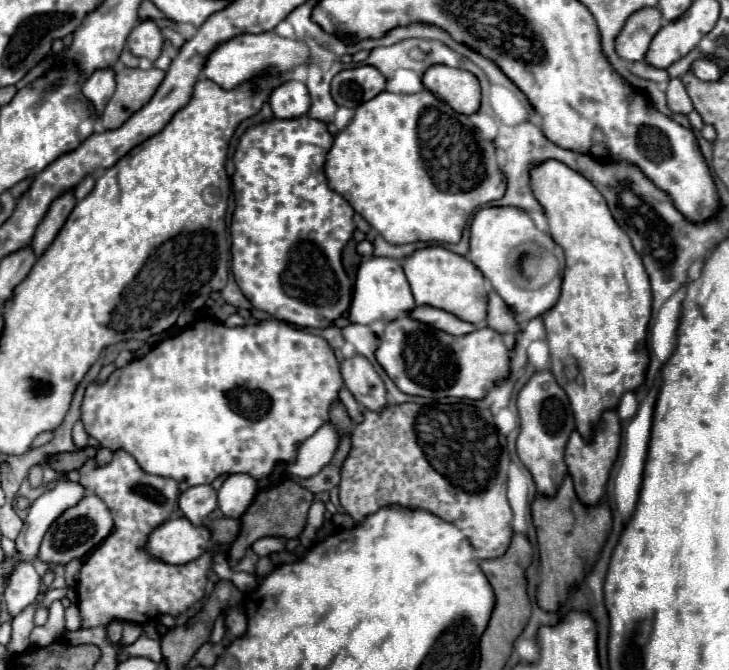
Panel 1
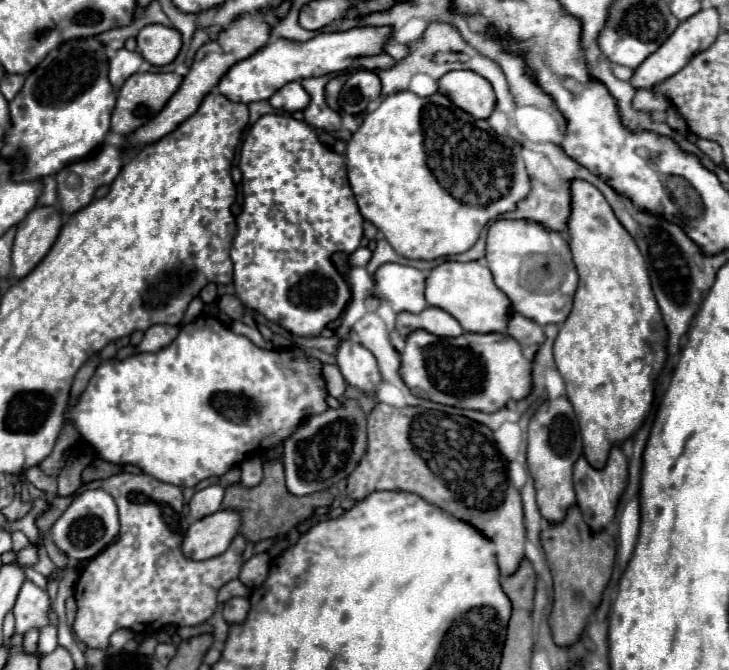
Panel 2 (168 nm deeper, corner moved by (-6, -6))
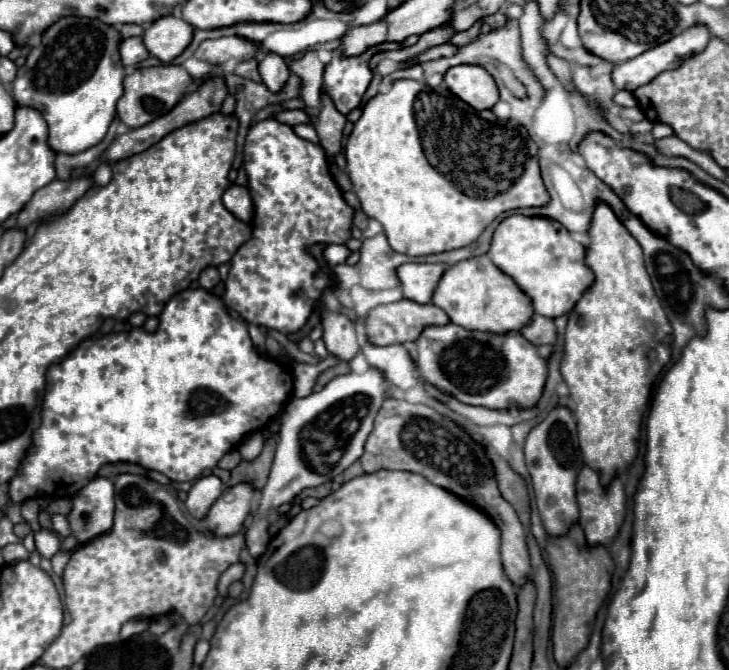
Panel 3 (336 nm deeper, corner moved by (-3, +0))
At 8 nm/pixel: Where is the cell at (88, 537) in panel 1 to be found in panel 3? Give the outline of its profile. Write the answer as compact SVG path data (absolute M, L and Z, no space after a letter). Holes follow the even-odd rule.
M93 478L73 496L73 508L67 514L71 536L85 544L113 526L113 482L107 478Z

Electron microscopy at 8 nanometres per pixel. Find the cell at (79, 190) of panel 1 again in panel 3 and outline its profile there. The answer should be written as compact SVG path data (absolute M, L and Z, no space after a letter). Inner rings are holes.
M99 164L93 172L93 186L105 186L111 180L111 166L109 164Z

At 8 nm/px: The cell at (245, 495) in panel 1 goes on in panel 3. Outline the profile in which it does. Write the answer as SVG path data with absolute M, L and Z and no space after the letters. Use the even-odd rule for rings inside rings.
M253 432L251 436L247 436L239 446L239 454L243 456L243 460L255 460L263 450L263 442L265 440L263 440L261 432Z

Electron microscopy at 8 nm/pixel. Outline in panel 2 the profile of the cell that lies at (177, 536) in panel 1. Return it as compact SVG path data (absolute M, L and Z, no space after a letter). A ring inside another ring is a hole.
M218 510L194 524L190 524L186 538L182 542L182 550L192 560L206 560L222 554L234 536L242 518L236 510Z

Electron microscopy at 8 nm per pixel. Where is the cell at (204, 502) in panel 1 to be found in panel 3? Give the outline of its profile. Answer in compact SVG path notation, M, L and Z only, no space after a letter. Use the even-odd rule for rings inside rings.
M203 476L199 478L191 490L189 490L189 498L185 502L187 510L191 516L195 518L205 518L205 514L209 512L211 504L221 496L223 492L223 482L217 476Z

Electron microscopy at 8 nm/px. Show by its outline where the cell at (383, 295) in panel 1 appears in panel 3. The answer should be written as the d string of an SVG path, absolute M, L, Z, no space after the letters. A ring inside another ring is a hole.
M401 264L395 274L401 282L403 298L413 300L417 304L431 302L433 288L437 286L445 264Z

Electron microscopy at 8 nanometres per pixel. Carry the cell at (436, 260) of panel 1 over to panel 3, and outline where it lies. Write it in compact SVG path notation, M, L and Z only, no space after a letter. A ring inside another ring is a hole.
M487 256L467 258L447 266L433 290L433 304L443 308L453 324L473 328L477 332L521 330L533 316L529 298Z

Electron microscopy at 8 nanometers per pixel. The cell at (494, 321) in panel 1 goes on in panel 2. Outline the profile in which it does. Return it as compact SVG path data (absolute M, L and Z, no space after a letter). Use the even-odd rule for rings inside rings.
M514 312L508 324L508 334L512 338L516 338L516 342L520 342L522 346L532 346L532 344L542 344L546 340L544 336L544 328L540 324L536 324L530 318L524 318L522 314Z

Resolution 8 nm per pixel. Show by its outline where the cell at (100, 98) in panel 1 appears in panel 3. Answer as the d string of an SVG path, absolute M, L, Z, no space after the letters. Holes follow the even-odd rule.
M127 38L121 42L119 46L119 54L121 54L121 62L125 68L137 66L141 60L145 60L149 56L145 44L141 38Z

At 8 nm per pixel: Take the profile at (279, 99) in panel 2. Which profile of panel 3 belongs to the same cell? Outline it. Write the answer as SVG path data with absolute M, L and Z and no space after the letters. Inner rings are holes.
M271 52L259 62L259 74L263 78L263 84L269 88L269 92L277 94L283 90L291 72L289 72L287 62L281 56Z

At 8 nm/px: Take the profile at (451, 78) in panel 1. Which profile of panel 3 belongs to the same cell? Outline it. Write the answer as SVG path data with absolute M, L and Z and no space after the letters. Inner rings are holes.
M461 64L457 68L449 68L445 82L453 94L475 110L489 110L499 100L499 90L493 76L489 76L489 72L485 72L481 66Z

